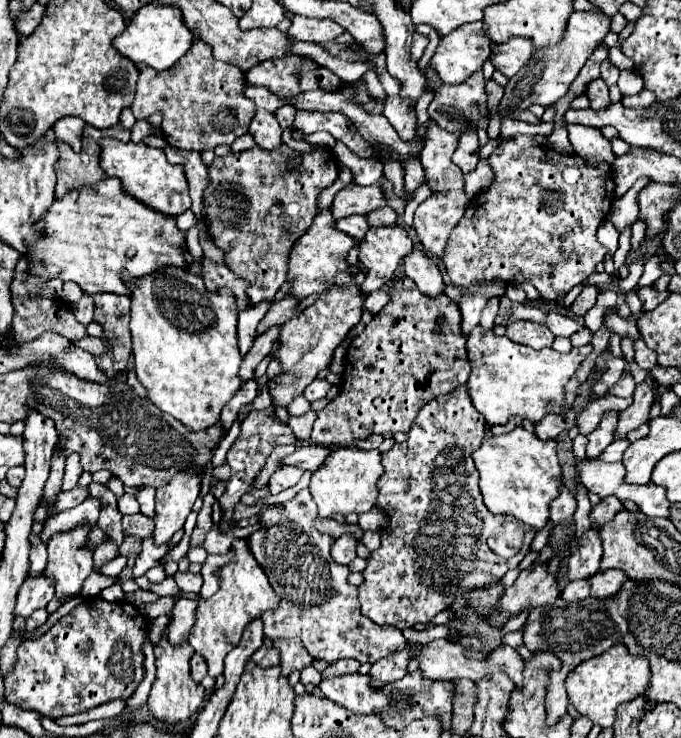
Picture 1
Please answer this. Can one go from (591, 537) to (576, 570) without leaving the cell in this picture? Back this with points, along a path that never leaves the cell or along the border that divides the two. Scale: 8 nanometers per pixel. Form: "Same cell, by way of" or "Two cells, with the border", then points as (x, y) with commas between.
Same cell, by way of (596, 550), (583, 571)

